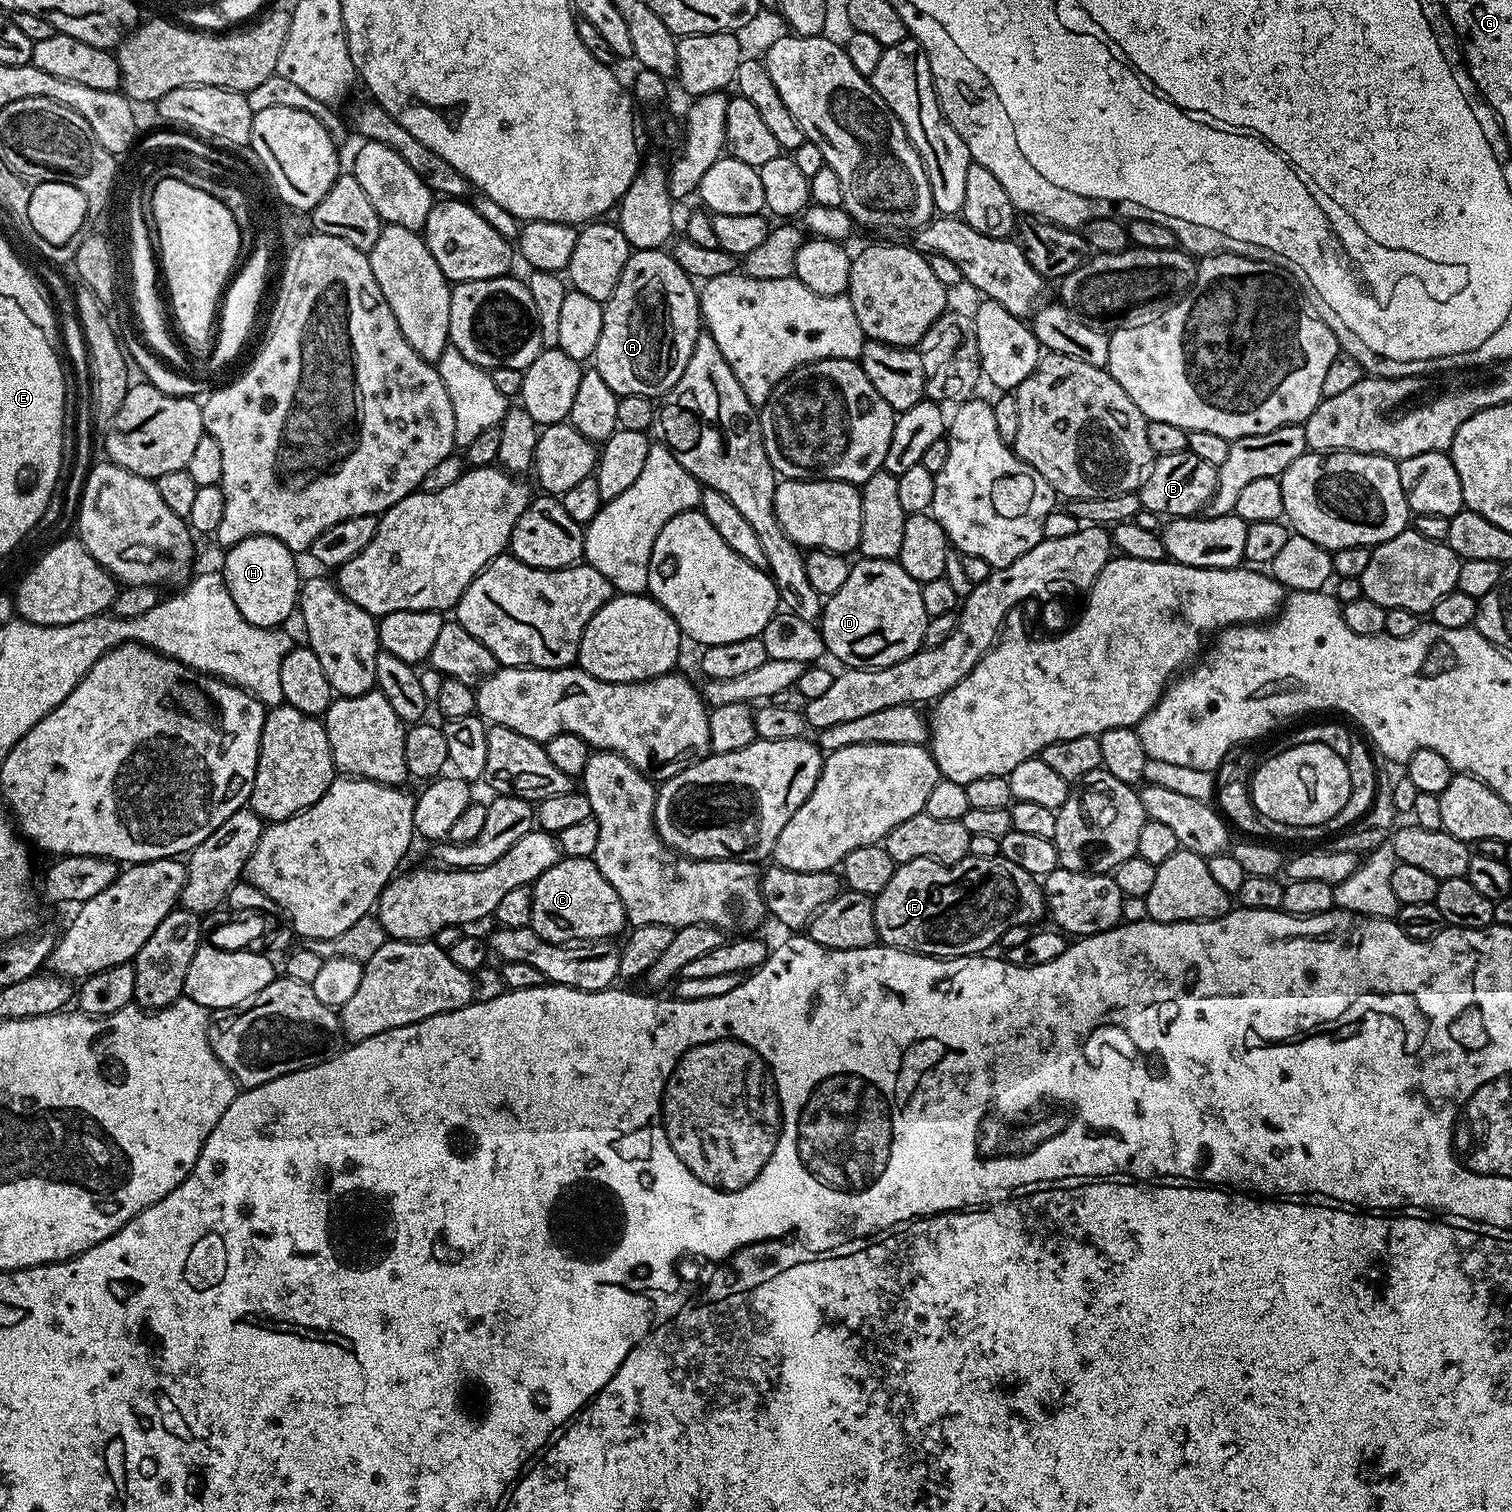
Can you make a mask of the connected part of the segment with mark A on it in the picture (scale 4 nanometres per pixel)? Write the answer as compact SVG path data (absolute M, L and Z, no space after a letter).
M641 248L629 255L622 270L622 278L618 278L618 286L614 286L614 294L603 301L603 306L602 335L598 338L594 370L602 374L602 382L606 382L606 386L610 386L617 397L630 394L649 398L663 397L665 392L672 389L674 382L682 378L682 370L686 370L694 342L702 331L700 297L693 278L682 270L671 251Z

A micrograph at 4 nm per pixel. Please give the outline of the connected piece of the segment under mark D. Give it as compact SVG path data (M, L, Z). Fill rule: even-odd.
M863 558L857 559L857 564L853 563L848 570L846 582L842 582L842 587L839 588L834 595L827 597L823 601L818 627L824 646L829 657L833 656L836 660L841 660L844 663L845 669L850 668L885 668L886 666L894 666L898 662L902 662L906 658L910 658L914 653L920 651L924 643L924 635L926 634L926 626L929 622L929 617L926 614L926 606L922 606L922 590L919 582L914 578L910 578L910 574L906 574L906 570L902 570L902 566L896 560L866 560Z

